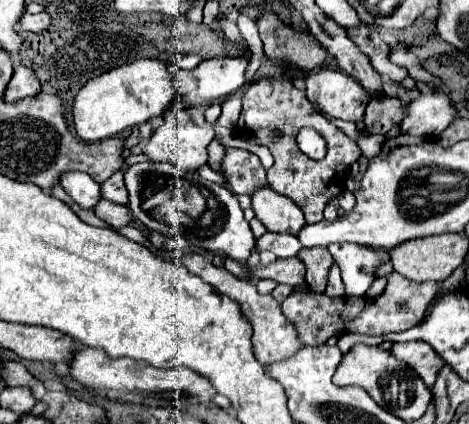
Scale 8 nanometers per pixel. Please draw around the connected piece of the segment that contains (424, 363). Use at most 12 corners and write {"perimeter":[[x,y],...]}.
{"perimeter":[[421,341],[395,343],[391,353],[419,373],[427,387],[445,361]]}

